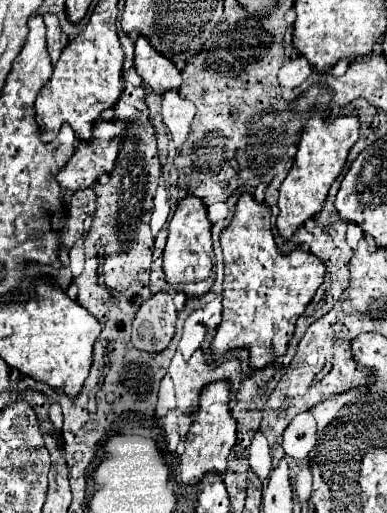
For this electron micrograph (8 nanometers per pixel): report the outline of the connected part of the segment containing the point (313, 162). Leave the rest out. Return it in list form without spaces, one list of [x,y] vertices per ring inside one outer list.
[[[311,110],[311,114],[313,116],[309,118],[297,144],[293,168],[279,190],[277,230],[283,238],[291,238],[297,232],[297,228],[305,224],[305,220],[317,216],[323,210],[327,192],[347,162],[347,152],[359,140],[359,120],[355,112],[351,116],[337,118],[323,118],[321,110]]]

